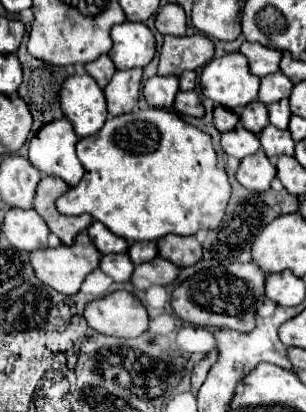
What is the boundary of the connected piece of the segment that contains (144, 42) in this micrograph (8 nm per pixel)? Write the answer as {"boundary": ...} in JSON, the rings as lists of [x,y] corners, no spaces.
{"boundary":[[[121,22],[111,28],[113,48],[109,50],[117,70],[145,68],[155,56],[155,38],[145,24]]]}

